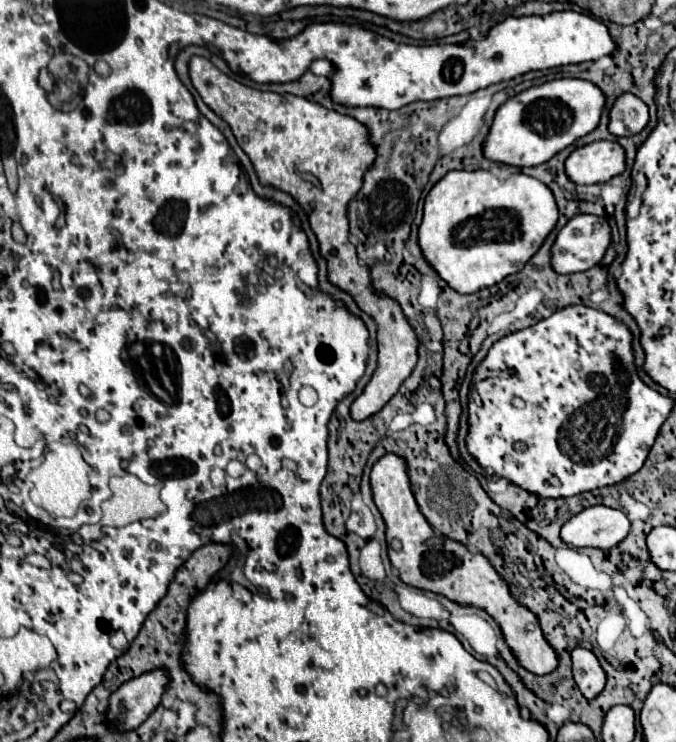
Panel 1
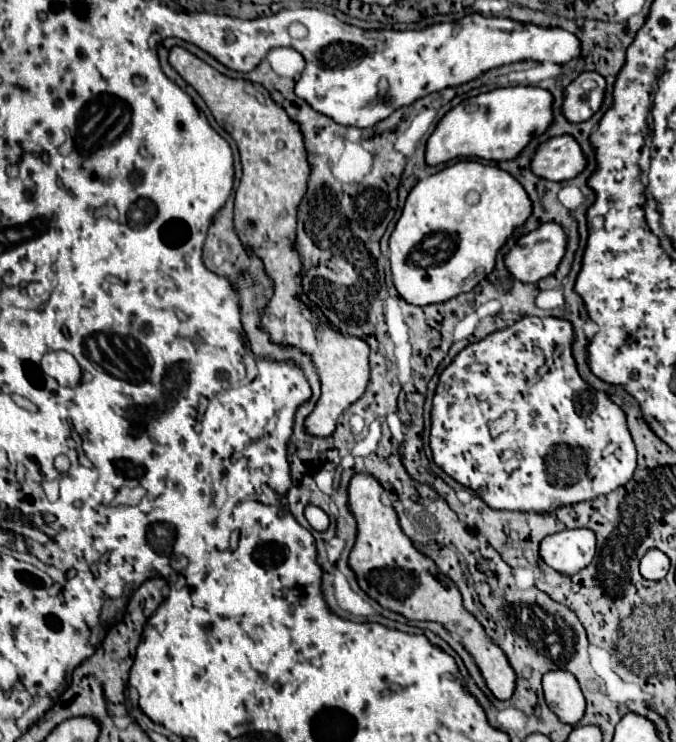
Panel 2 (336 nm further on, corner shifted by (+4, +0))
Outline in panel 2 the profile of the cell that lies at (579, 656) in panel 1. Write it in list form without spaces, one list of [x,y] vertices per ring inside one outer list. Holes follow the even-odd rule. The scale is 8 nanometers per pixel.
[[[566,669],[548,671],[542,679],[542,687],[544,687],[546,703],[564,723],[576,725],[582,719],[586,701],[572,673],[568,673]]]

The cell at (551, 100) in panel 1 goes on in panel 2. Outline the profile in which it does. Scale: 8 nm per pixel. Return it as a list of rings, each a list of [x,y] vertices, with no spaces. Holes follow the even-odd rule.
[[[502,87],[478,97],[464,99],[452,111],[448,111],[436,125],[434,133],[426,143],[428,165],[446,163],[456,157],[476,157],[486,161],[510,161],[518,157],[522,149],[534,139],[534,135],[544,133],[552,121],[554,95],[540,87]]]

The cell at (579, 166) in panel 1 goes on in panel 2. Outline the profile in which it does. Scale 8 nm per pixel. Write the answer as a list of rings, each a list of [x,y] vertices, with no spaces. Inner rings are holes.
[[[572,135],[552,137],[536,149],[532,171],[548,181],[570,181],[586,169],[588,161]]]

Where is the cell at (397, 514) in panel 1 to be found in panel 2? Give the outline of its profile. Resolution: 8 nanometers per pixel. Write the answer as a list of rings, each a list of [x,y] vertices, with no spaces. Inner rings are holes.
[[[356,473],[348,487],[350,511],[358,521],[356,545],[350,553],[350,567],[354,569],[362,591],[376,599],[382,607],[392,609],[412,621],[438,621],[448,631],[462,637],[462,645],[478,663],[488,689],[496,699],[510,699],[516,689],[516,673],[508,665],[504,651],[488,637],[484,627],[476,621],[468,609],[464,609],[460,589],[436,569],[436,563],[424,557],[410,541],[410,537],[400,529],[396,511],[390,505],[382,505],[382,485],[376,477],[366,473]]]

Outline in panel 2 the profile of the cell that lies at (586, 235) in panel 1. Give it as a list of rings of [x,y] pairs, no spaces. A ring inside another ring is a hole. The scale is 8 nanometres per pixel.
[[[544,223],[536,231],[518,239],[506,255],[506,267],[512,277],[522,283],[538,283],[556,273],[564,253],[568,235],[562,225]]]

